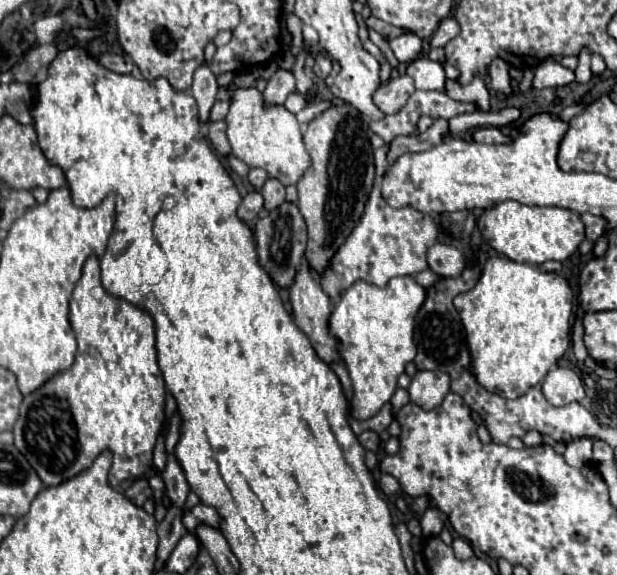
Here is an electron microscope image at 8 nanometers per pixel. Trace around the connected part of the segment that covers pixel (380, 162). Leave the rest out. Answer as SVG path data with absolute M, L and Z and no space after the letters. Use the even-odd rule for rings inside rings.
M387 145L375 151L375 169L377 169L375 175L379 179L383 179L383 173L387 173L387 169L389 169L389 163L387 163Z

